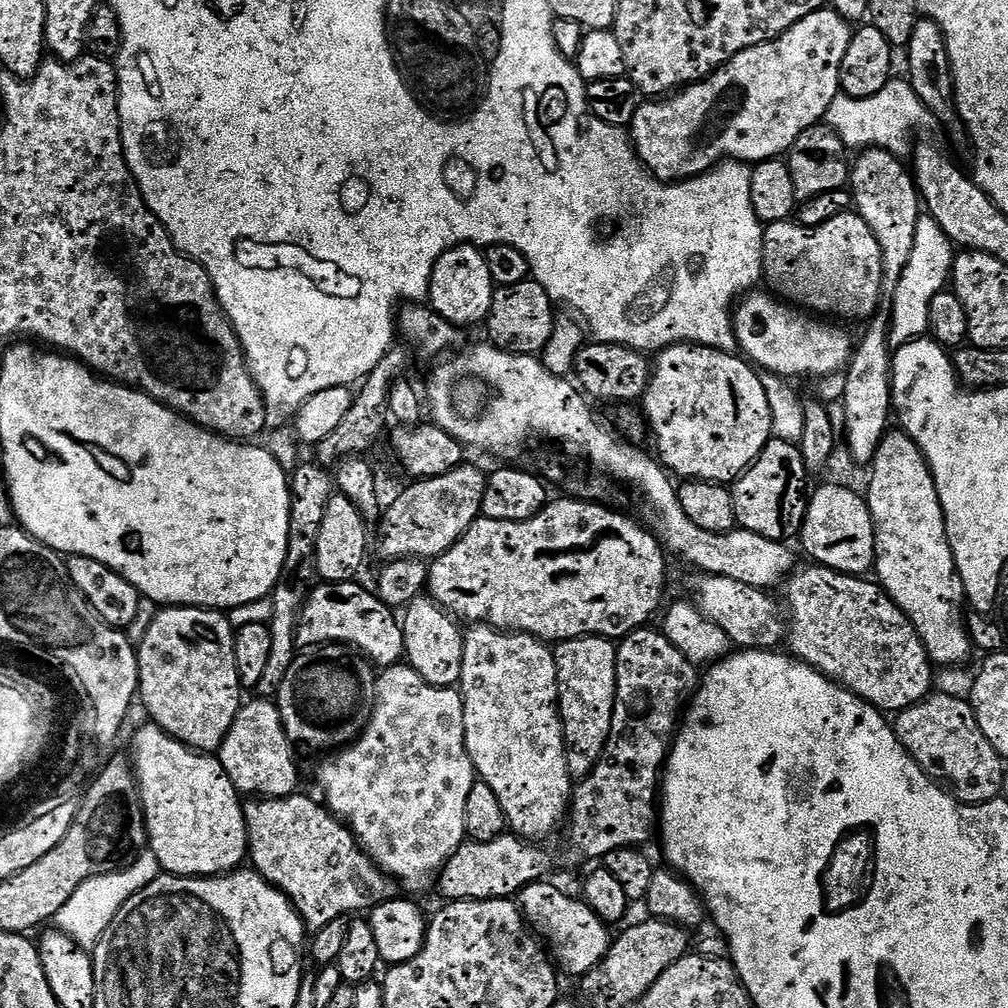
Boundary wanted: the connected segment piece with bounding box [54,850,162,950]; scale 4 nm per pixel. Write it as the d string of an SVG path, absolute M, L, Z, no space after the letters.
M145 850L119 872L102 874L98 878L90 878L82 882L82 886L78 886L74 894L70 894L70 902L66 902L62 910L58 910L54 921L55 927L62 934L74 938L74 942L78 942L80 948L94 950L106 934L110 922L114 922L118 910L122 910L122 906L126 906L126 902L130 902L130 898L134 898L138 890L150 886L150 882L154 882L161 874L158 858L151 850Z

